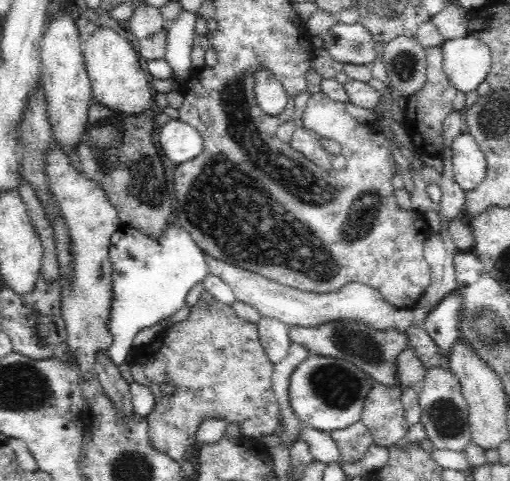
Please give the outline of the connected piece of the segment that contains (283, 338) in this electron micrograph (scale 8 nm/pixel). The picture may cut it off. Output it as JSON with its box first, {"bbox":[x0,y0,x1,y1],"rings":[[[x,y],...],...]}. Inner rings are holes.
{"bbox":[257,316,293,365],"rings":[[[261,316],[257,325],[260,343],[269,361],[276,365],[285,358],[289,347],[293,346],[289,340],[288,326],[269,316]]]}

